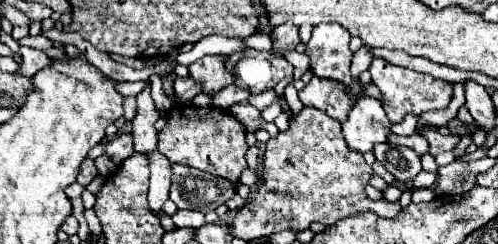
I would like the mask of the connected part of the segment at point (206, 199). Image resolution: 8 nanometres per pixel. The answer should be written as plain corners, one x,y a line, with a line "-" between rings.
172,164
170,200
180,210
198,210
202,214
214,212
220,204
234,196
234,184
216,178
208,172

